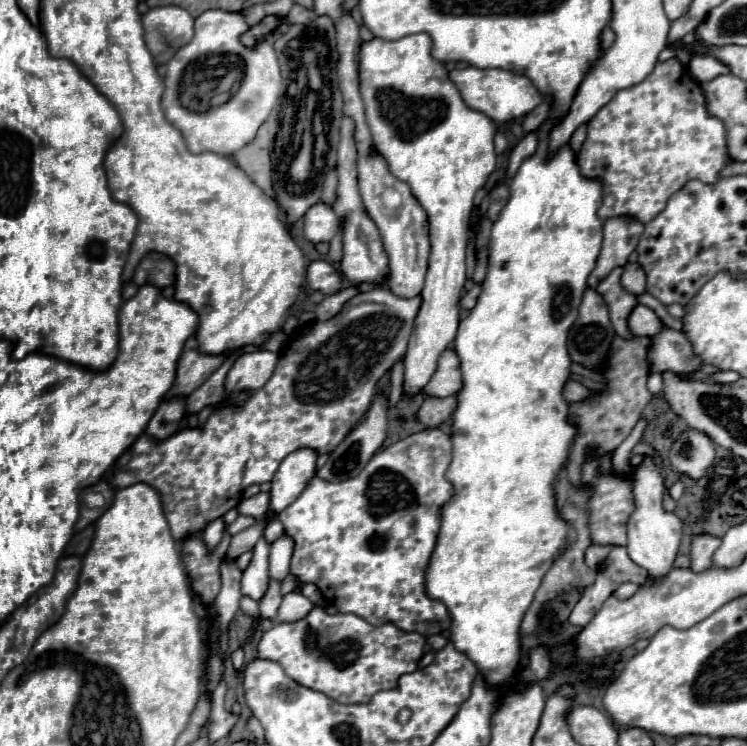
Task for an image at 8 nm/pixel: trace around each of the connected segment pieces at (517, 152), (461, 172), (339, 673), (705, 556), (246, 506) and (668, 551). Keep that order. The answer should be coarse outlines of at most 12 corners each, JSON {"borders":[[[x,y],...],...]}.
{"borders":[[[536,133],[516,145],[510,155],[508,177],[514,177],[526,157],[536,151]],[[428,33],[360,49],[378,153],[430,219],[414,397],[460,323],[472,201],[496,167]],[[314,607],[258,645],[300,685],[366,703],[424,635]],[[692,537],[690,559],[694,571],[710,569],[720,537]],[[270,493],[242,499],[238,511],[250,517],[262,517],[270,509]],[[650,457],[634,473],[628,557],[648,583],[674,565],[682,521]]]}

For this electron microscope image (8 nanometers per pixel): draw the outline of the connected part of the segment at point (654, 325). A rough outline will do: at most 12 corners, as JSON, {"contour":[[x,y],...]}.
{"contour":[[646,305],[628,317],[632,335],[654,337],[662,321]]}

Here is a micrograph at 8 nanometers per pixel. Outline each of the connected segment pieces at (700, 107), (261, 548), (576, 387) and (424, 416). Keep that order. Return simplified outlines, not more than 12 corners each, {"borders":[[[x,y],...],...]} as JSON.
{"borders":[[[674,57],[618,91],[578,153],[602,221],[716,183],[726,129]],[[260,537],[242,575],[242,593],[256,601],[270,581],[270,543]],[[568,379],[562,395],[568,403],[582,401],[590,389]],[[456,397],[426,399],[414,415],[424,427],[438,427],[456,409]]]}

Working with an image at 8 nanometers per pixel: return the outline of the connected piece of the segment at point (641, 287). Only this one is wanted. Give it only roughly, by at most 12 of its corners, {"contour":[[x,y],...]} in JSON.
{"contour":[[626,263],[622,287],[632,295],[646,291],[646,273]]}

